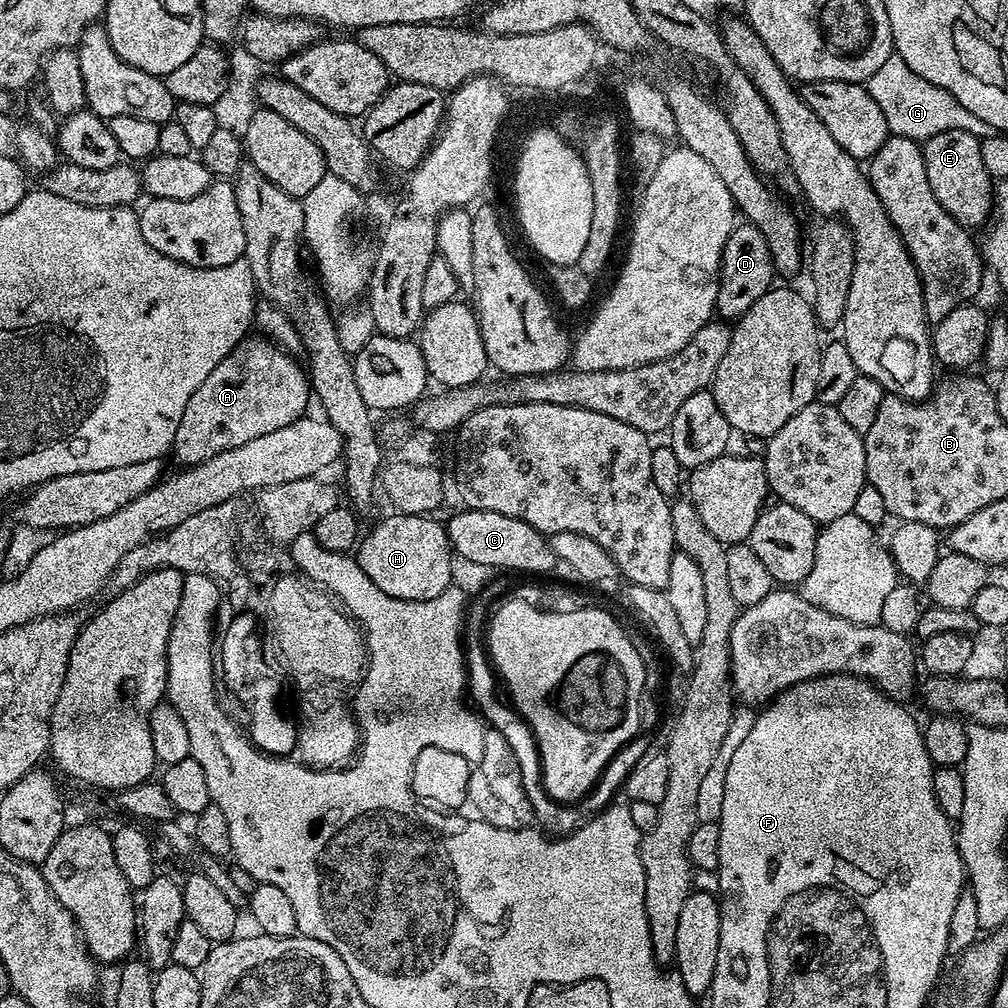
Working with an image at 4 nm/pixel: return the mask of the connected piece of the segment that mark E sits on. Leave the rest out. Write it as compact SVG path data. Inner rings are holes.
M948 129L944 133L934 134L929 140L923 141L924 161L926 162L926 178L930 178L930 190L934 190L934 198L959 222L962 227L976 230L979 224L987 225L994 212L994 181L982 162L981 139L974 134L964 133L958 129Z

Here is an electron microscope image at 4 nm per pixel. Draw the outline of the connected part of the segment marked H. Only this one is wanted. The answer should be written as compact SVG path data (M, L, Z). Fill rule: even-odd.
M395 514L372 528L368 537L358 544L358 559L362 570L378 590L386 590L394 598L403 600L429 600L438 598L453 583L452 543L448 540L448 529L428 514L410 516Z

